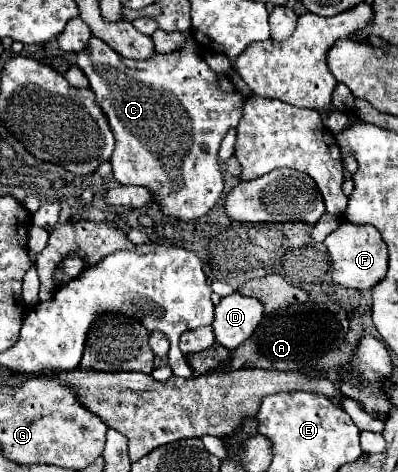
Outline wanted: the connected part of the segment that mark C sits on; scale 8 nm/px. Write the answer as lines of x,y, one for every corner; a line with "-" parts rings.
93,36
87,48
77,54
77,66
89,78
89,88
95,92
99,104
103,102
101,108
115,136
115,150
109,160
113,178
125,186
147,188
159,212
169,218
191,222
205,216
223,194
223,174
217,160
219,144
231,128
237,128
247,100
245,94
237,90
229,76
217,74
205,64
193,40
187,40
179,52
157,54
151,60
135,62
119,56
111,46

